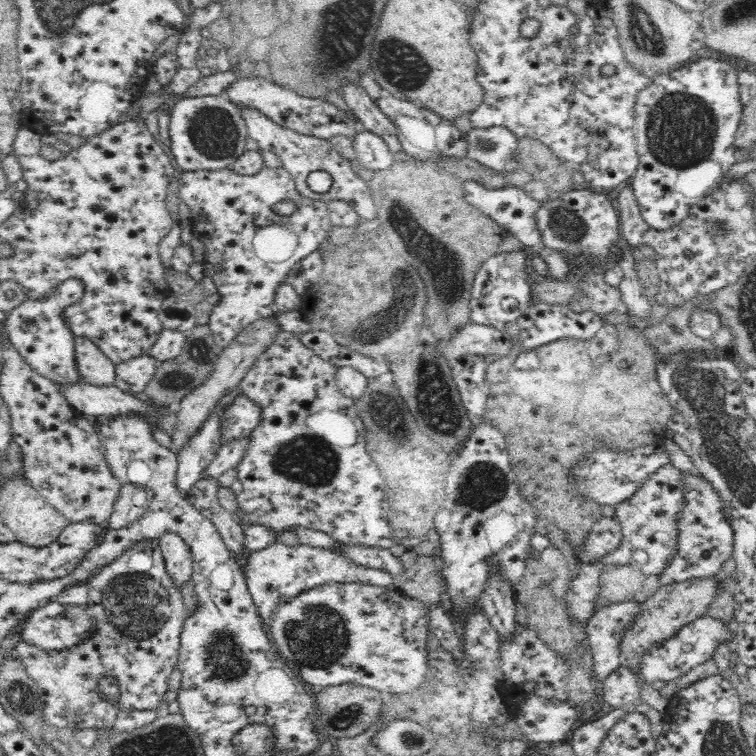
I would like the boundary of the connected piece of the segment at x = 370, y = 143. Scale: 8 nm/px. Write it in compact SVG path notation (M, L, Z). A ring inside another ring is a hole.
M359 129L351 139L356 161L362 166L370 170L382 170L392 163L393 152L381 136L365 129Z

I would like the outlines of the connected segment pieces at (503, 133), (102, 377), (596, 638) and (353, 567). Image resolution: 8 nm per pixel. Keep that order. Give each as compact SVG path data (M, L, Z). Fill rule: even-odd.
M502 126L471 128L465 133L468 147L464 156L498 173L507 173L518 169L517 153L514 151L516 139L513 132ZM484 142L490 142L490 147L482 146Z
M75 338L76 369L82 381L96 385L113 385L116 365L90 339Z
M640 599L600 605L588 620L588 648L594 661L593 672L599 682L622 665L620 637L641 611Z
M290 536L290 546L274 542L262 550L249 551L243 561L245 580L256 610L266 627L272 622L274 610L280 602L294 598L306 590L328 583L364 583L391 587L394 578L385 570L366 568L337 553L337 551L308 545L294 546L296 536Z

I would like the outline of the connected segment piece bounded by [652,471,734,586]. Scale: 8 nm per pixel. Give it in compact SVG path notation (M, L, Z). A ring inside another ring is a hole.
M681 471L680 475L684 487L684 508L676 516L676 527L678 527L676 554L666 570L654 579L652 585L666 586L696 578L708 578L720 570L722 562L732 557L734 531L724 514L719 494L701 475L687 475Z

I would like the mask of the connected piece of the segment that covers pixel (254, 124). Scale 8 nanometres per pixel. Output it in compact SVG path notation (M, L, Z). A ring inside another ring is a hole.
M242 105L236 106L240 109L242 117L246 119L248 135L256 140L261 151L270 150L270 152L276 153L281 158L283 167L292 175L296 190L304 198L311 198L325 203L334 199L343 200L357 212L358 218L364 218L364 220L374 220L376 218L376 206L368 191L366 181L353 169L351 161L342 157L332 147L330 140L298 134L293 130L278 126L267 116L261 114L259 110L243 108ZM314 170L324 170L324 172L328 172L332 176L333 183L327 192L316 193L306 183L308 174L314 172Z

